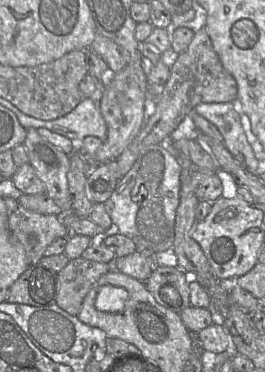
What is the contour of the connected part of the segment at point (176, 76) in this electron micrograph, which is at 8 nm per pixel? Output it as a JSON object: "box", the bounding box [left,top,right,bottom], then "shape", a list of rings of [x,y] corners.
{"box":[115,28,238,175],"shape":[[[204,28],[197,30],[188,48],[178,54],[170,67],[169,78],[157,98],[156,110],[146,119],[138,135],[115,160],[124,175],[137,159],[139,153],[153,144],[171,139],[173,131],[200,103],[236,102],[238,87],[235,78],[224,68]]]}

